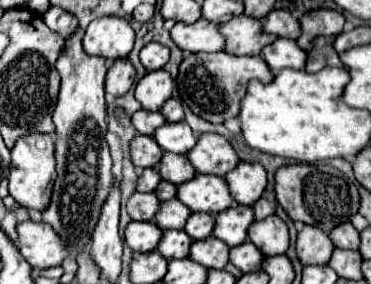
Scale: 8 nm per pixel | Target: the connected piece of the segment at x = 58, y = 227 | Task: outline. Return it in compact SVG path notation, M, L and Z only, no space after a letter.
M83 29L69 37L63 55L57 61L57 71L61 75L61 91L53 111L55 131L55 161L57 161L57 181L53 185L53 195L49 207L43 211L43 221L49 223L55 233L65 243L69 257L75 259L81 251L91 245L91 235L101 215L101 207L113 189L111 155L105 141L105 73L107 65L101 57L89 57L81 47Z

